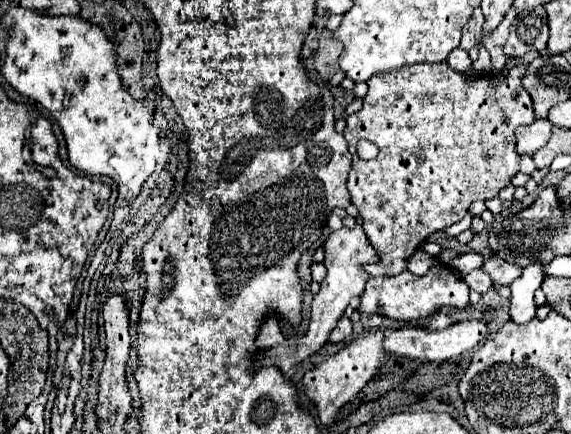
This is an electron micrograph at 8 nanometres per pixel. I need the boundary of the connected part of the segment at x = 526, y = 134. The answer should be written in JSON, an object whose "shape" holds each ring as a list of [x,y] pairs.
{"shape":[[[535,119],[527,127],[519,127],[515,131],[517,137],[517,153],[519,155],[533,155],[537,149],[547,145],[551,137],[551,121],[549,119]]]}

